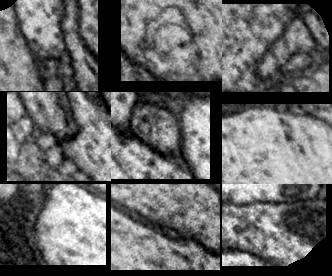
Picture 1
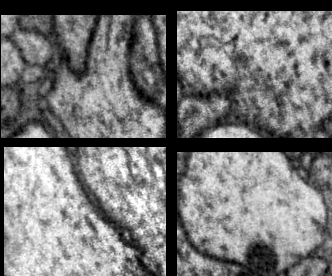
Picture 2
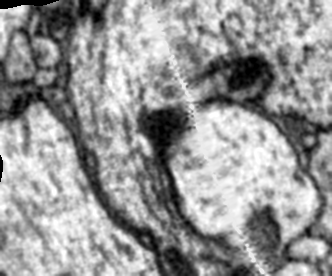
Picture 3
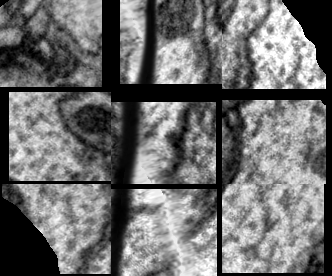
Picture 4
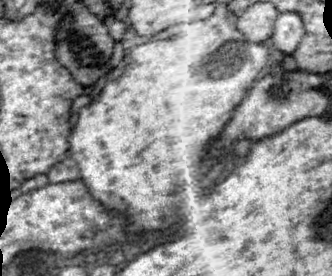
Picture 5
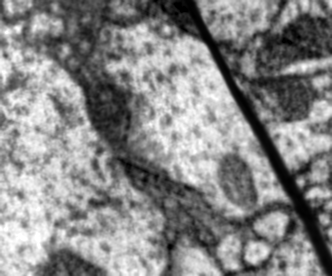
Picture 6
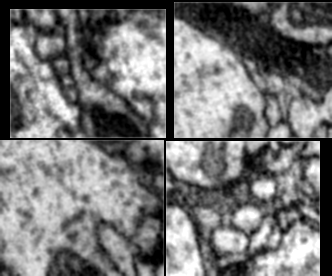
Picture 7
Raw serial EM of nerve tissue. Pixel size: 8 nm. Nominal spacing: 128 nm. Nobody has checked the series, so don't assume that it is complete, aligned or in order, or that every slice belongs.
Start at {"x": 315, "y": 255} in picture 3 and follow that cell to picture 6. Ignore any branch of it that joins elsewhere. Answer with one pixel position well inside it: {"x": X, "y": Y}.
{"x": 273, "y": 226}

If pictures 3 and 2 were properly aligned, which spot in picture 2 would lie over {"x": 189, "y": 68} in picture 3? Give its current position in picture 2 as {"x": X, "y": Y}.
{"x": 190, "y": 76}

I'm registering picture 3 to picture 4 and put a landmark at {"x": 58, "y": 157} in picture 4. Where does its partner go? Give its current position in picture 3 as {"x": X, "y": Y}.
{"x": 246, "y": 24}

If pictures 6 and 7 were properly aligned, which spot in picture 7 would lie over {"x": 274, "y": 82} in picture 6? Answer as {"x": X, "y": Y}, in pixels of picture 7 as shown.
{"x": 298, "y": 57}

